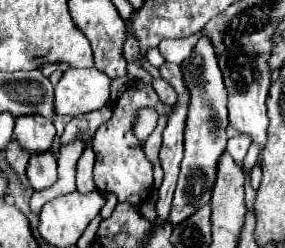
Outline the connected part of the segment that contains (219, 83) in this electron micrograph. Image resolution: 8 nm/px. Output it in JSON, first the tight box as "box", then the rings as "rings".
{"box":[169,38,229,224],"rings":[[[199,38],[189,60],[181,64],[181,72],[183,72],[185,86],[191,94],[191,102],[189,102],[189,114],[187,114],[187,124],[183,132],[185,154],[181,160],[179,182],[177,182],[177,190],[175,190],[171,214],[169,214],[171,224],[179,224],[181,220],[197,212],[197,208],[205,206],[211,200],[211,192],[217,176],[217,164],[227,146],[227,124],[229,124],[227,92],[223,86],[223,76],[217,64],[217,56],[209,40]]]}

